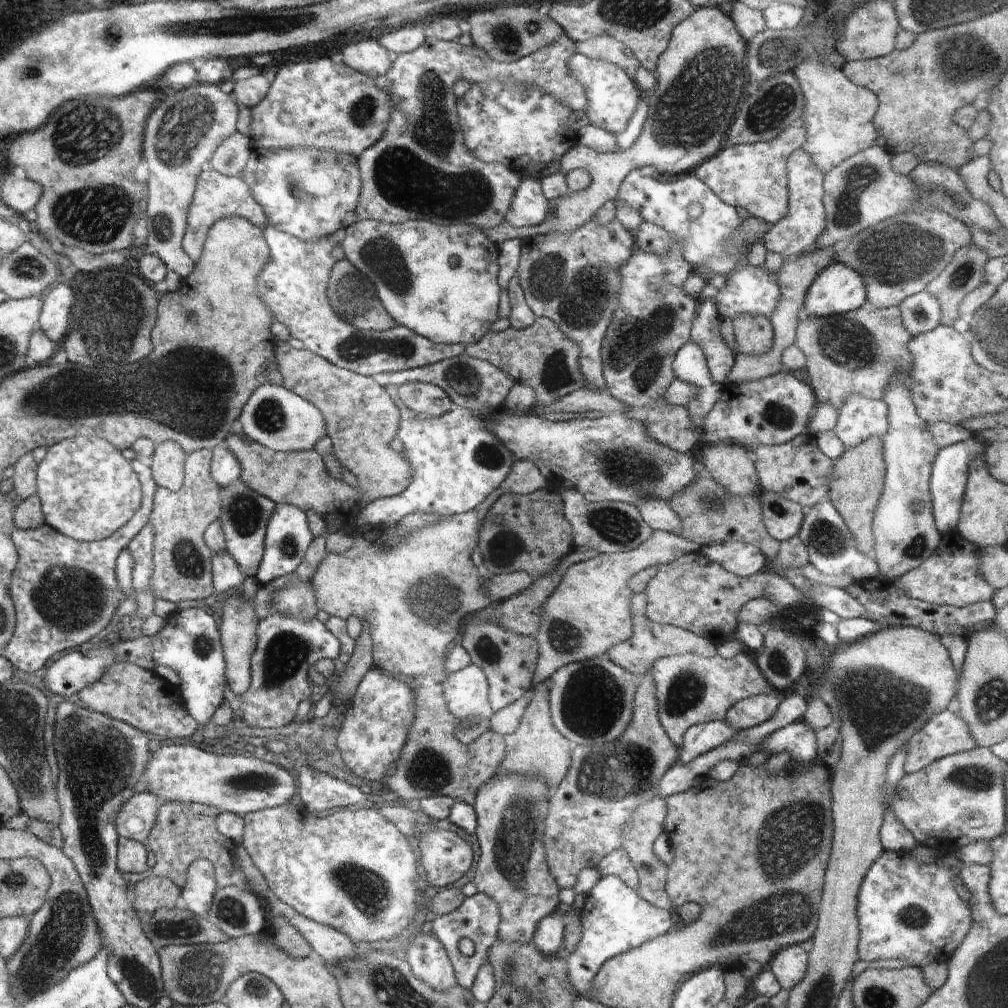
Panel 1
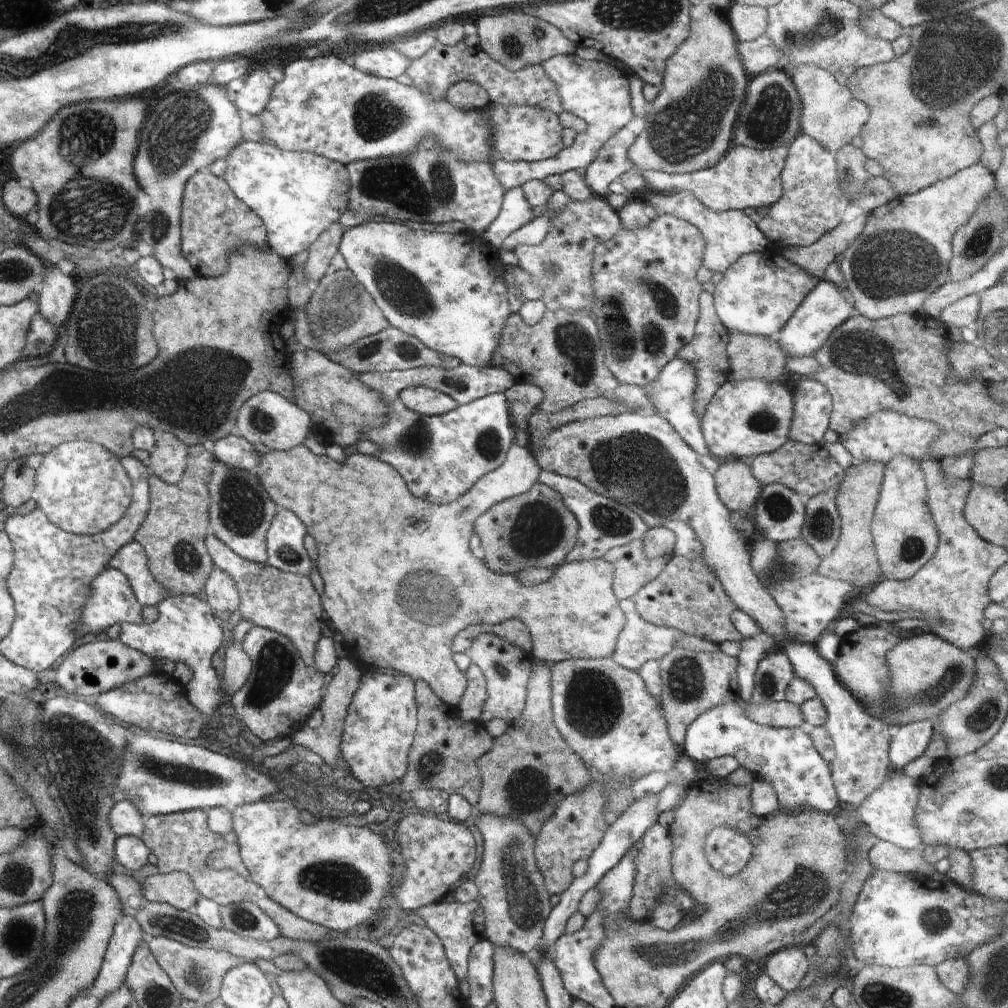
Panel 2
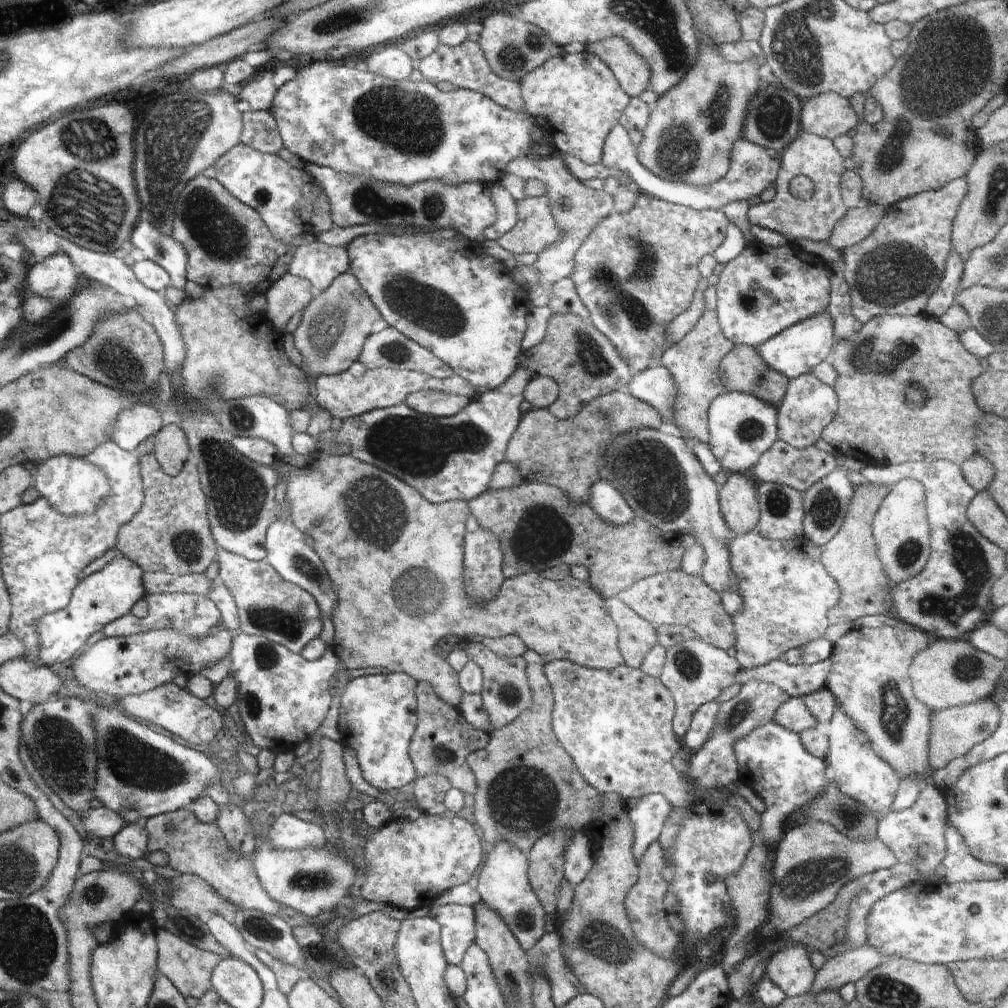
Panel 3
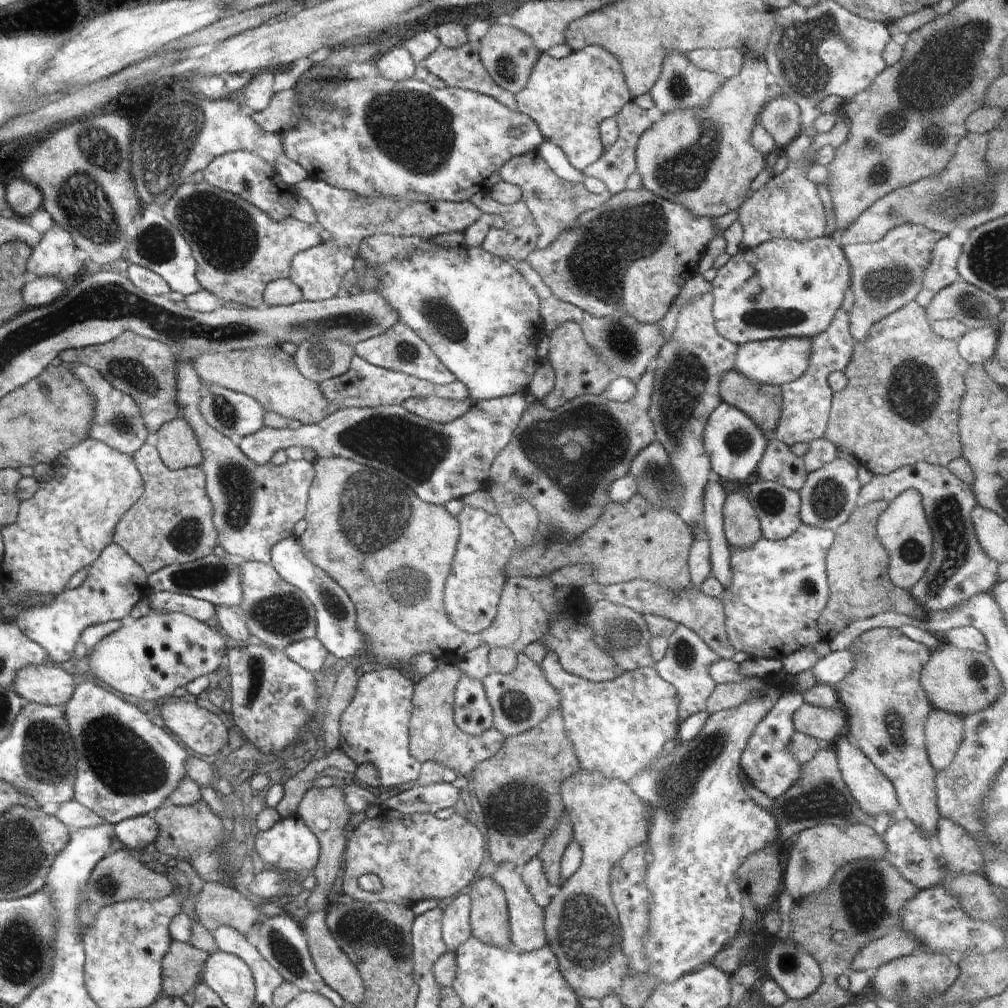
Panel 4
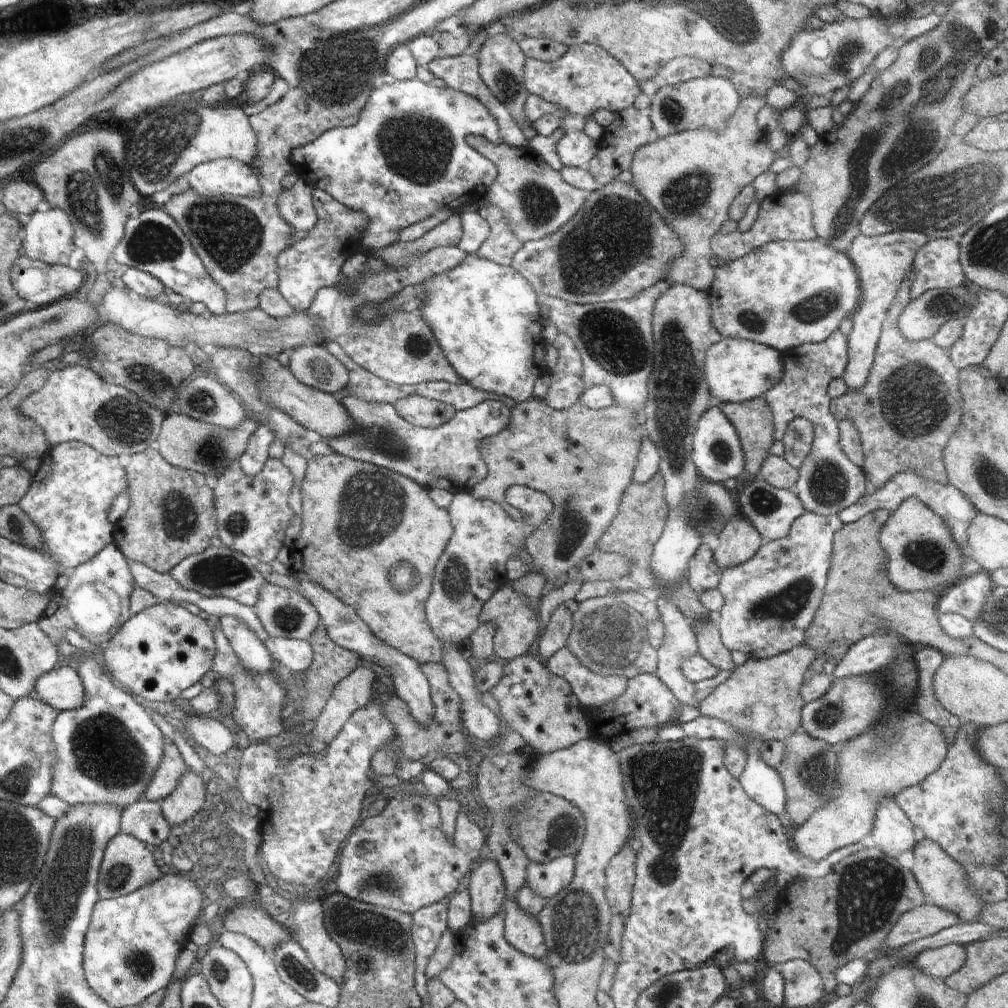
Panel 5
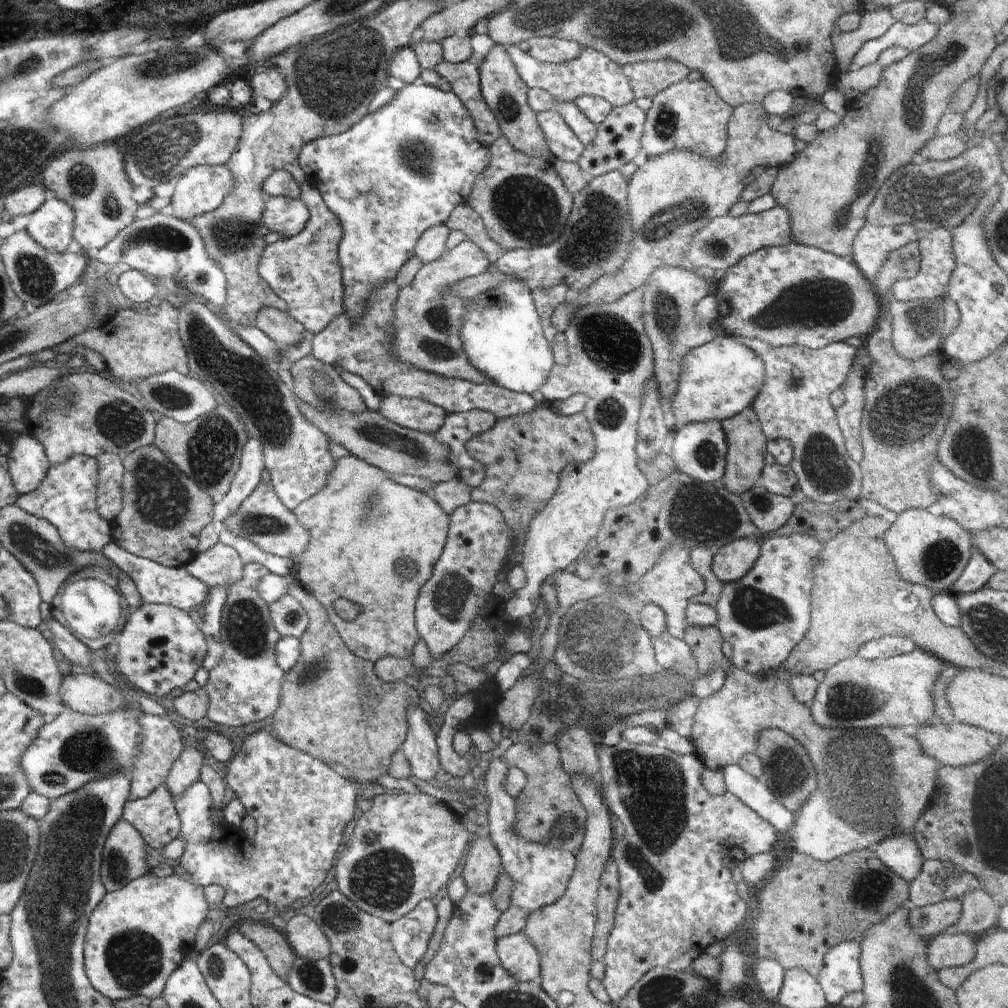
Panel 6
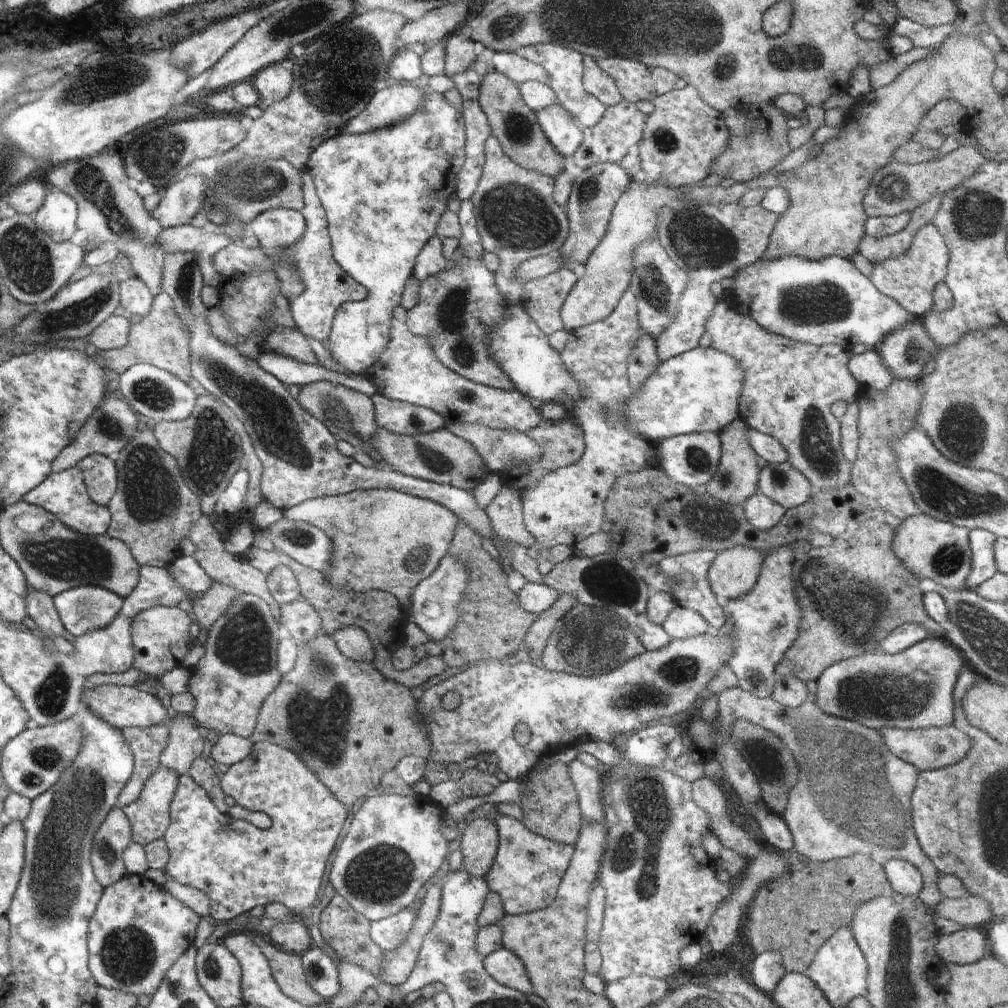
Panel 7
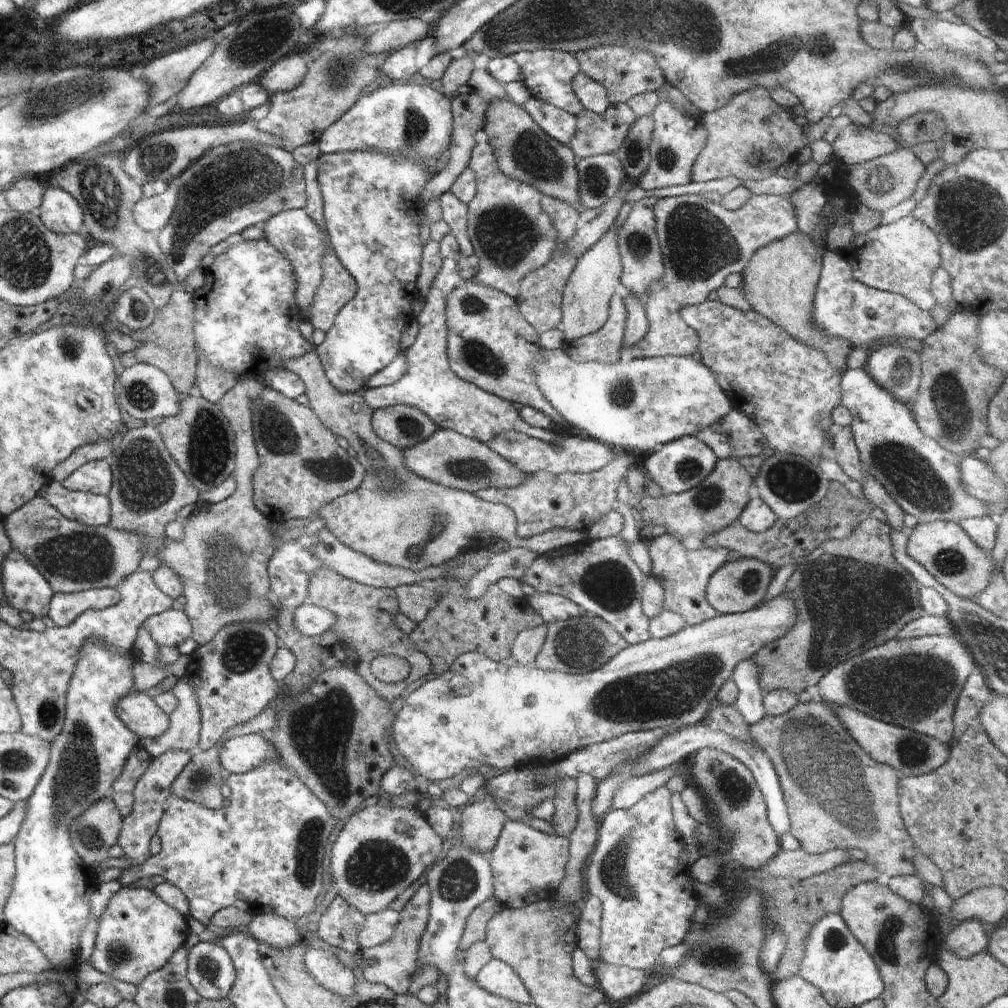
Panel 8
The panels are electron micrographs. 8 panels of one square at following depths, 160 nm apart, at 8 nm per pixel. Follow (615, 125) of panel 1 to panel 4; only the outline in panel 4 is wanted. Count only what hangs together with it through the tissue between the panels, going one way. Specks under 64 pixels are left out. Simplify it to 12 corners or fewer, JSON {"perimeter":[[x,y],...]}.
{"perimeter":[[594,45],[542,53],[515,94],[579,171],[605,151],[600,123],[632,102]]}

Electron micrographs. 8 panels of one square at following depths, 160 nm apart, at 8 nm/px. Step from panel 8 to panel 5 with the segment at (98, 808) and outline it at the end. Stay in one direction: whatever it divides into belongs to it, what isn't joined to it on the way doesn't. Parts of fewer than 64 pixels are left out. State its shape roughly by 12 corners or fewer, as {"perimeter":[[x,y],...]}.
{"perimeter":[[120,832],[99,874],[102,899],[147,887],[162,872],[143,841]]}

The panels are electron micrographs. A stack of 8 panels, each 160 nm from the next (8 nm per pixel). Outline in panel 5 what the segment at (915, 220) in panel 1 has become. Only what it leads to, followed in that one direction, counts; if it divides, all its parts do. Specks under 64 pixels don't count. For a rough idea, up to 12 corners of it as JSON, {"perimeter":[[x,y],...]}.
{"perimeter":[[901,230],[858,235],[846,251],[861,301],[842,378],[860,388],[915,254],[930,240]]}

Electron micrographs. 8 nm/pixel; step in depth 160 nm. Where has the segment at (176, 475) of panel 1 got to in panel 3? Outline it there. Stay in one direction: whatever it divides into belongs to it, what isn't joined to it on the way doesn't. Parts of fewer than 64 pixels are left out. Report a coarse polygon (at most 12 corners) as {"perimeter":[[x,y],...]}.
{"perimeter":[[167,419],[152,438],[158,464],[176,476],[189,455],[186,434]]}

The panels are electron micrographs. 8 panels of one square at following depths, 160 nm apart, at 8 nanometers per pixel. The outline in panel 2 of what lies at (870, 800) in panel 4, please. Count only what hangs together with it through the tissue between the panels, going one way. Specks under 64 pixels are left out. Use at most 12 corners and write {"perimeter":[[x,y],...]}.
{"perimeter":[[779,644],[826,707],[840,805],[884,782],[892,731],[863,710],[816,646]]}

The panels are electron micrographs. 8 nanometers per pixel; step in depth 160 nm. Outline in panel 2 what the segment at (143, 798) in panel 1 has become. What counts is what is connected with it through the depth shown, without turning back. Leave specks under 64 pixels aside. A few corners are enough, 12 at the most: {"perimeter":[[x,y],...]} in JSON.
{"perimeter":[[128,799],[115,804],[109,825],[116,836],[142,836],[145,818]]}

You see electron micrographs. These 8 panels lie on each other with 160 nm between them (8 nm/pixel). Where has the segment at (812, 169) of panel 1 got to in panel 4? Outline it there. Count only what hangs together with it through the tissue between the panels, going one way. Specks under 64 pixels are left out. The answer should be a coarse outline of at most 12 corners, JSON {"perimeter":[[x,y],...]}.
{"perimeter":[[802,132],[787,168],[739,206],[741,250],[826,234],[818,151]]}

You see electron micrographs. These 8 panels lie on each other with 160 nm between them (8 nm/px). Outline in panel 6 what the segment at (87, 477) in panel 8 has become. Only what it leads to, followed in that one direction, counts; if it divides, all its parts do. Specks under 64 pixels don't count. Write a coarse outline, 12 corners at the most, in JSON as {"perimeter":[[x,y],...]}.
{"perimeter":[[112,452],[99,464],[99,515],[123,511],[123,459]]}

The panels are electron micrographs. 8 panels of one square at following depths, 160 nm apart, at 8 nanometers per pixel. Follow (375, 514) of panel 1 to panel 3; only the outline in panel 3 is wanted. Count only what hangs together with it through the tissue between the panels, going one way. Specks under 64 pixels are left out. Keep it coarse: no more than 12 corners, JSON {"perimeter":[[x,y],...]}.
{"perimeter":[[527,358],[454,416],[404,402],[321,440],[431,503],[488,490],[522,417]]}

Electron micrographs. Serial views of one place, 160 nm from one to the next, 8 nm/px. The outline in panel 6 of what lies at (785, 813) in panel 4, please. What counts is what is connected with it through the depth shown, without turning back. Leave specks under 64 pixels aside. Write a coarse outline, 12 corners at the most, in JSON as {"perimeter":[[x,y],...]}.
{"perimeter":[[786,730],[761,732],[760,779],[791,813],[817,791],[813,760]]}

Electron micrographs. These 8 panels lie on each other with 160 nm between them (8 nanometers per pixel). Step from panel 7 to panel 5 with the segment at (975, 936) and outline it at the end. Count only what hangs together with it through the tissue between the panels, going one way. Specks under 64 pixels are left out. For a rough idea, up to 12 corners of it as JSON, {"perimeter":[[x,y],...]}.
{"perimeter":[[956,943],[921,952],[913,965],[946,979],[966,962]]}

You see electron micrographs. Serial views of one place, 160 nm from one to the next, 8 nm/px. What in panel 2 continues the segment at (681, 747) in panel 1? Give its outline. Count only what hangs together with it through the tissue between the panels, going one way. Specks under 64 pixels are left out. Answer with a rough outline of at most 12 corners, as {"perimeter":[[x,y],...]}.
{"perimeter":[[742,698],[703,712],[681,751],[733,756],[782,808],[836,814],[807,727],[760,726]]}

